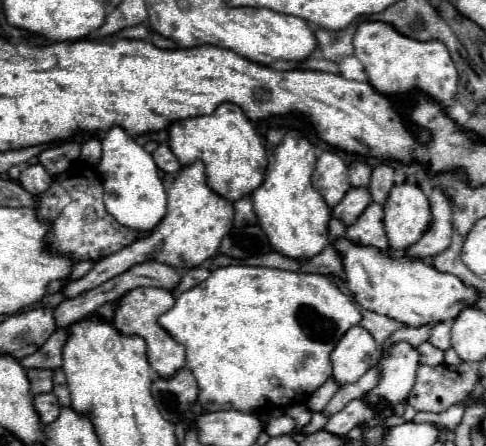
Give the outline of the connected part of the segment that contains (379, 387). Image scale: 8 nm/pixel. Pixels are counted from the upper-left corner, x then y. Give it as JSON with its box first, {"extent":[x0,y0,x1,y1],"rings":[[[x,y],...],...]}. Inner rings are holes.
{"extent":[363,341,419,419],"rings":[[[407,341],[393,343],[387,353],[379,359],[379,383],[365,393],[363,401],[369,409],[377,411],[377,419],[387,419],[393,415],[397,403],[407,401],[419,367],[419,353]],[[387,403],[387,407],[381,407]]]}

